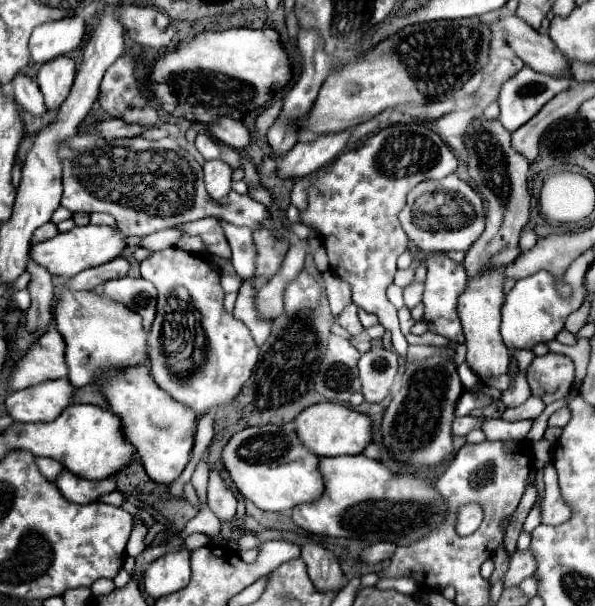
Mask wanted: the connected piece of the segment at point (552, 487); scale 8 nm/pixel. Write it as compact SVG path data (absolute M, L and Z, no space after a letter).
M548 465L544 469L544 513L542 513L542 523L544 525L560 525L566 519L570 519L570 507L568 503L562 499L560 489L558 489L558 479L556 479L556 469L552 465Z

